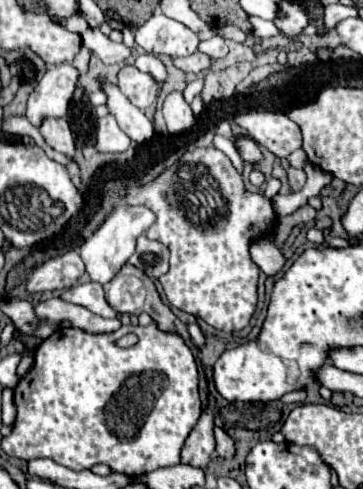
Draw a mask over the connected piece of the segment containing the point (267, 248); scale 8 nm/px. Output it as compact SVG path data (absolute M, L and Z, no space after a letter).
M258 239L256 243L252 243L250 247L250 253L252 253L252 259L254 263L270 277L270 275L276 275L278 271L282 271L284 267L284 255L280 253L280 249L268 241L268 239Z

